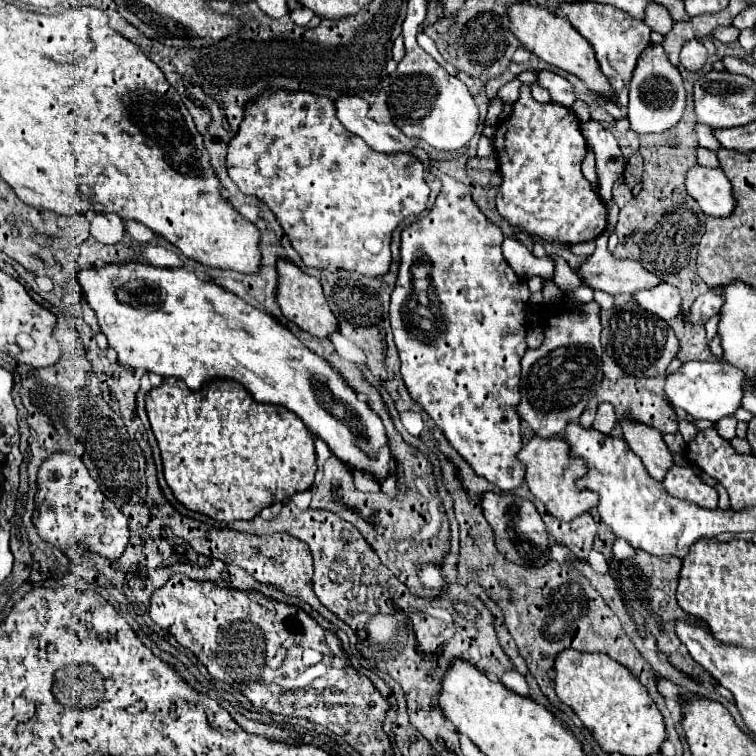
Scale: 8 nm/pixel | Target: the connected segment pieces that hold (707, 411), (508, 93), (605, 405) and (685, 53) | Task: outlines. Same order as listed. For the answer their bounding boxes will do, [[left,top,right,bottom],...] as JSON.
[[665,362,753,422],[499,80,521,102],[593,402,615,434],[681,40,707,72]]

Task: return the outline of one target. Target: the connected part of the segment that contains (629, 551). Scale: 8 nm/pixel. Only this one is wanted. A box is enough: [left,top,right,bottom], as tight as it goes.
[612,538,635,560]

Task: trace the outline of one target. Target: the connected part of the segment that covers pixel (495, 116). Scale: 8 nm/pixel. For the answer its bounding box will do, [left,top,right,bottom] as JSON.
[485,97,503,125]

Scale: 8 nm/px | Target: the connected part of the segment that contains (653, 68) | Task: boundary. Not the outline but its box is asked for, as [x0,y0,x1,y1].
[627,44,685,134]

